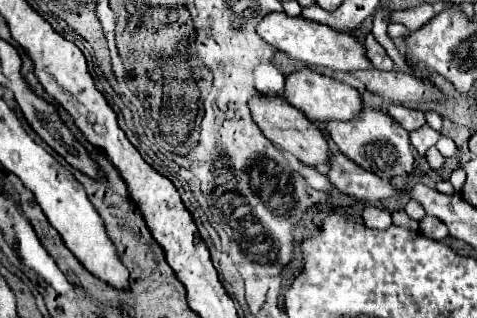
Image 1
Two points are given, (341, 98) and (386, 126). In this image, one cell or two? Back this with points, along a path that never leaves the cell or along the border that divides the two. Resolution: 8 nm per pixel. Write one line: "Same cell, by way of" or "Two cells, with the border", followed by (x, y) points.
Two cells, with the border (323, 128), (328, 121), (350, 122), (358, 113), (363, 111), (364, 106)

